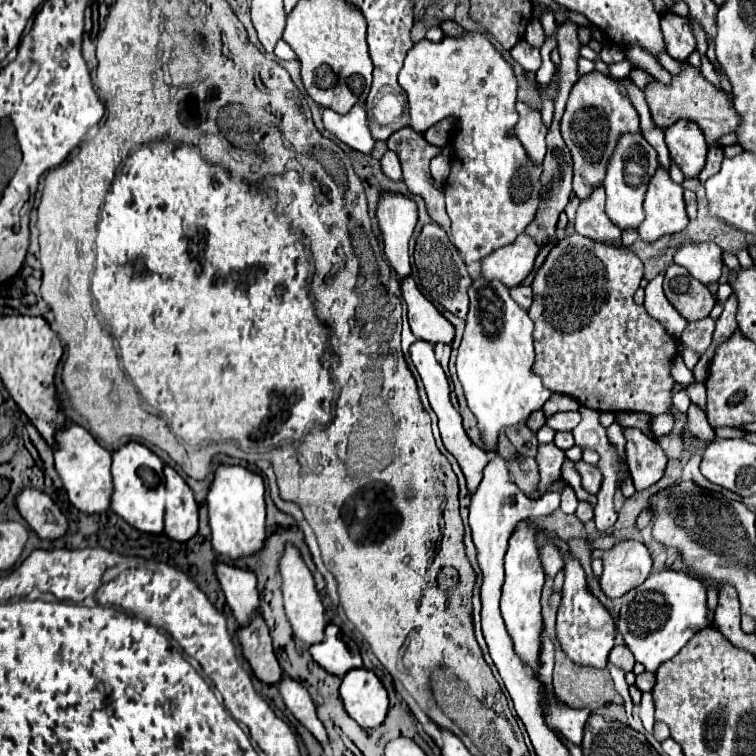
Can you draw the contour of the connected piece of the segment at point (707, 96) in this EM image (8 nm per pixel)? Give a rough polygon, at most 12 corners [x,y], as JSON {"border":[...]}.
{"border":[[689,61],[669,85],[645,85],[655,125],[681,119],[709,147],[741,125],[733,97]]}

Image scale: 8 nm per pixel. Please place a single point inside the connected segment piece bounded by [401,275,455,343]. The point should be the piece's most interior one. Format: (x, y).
(426, 322)

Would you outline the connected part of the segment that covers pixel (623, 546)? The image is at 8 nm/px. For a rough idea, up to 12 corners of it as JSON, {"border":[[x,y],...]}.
{"border":[[621,541],[603,560],[601,589],[611,599],[639,587],[653,565],[639,541]]}

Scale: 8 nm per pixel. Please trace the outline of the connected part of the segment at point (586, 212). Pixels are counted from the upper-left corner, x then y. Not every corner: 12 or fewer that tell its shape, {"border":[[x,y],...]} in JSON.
{"border":[[603,187],[581,201],[575,231],[603,243],[621,239],[605,213]]}

